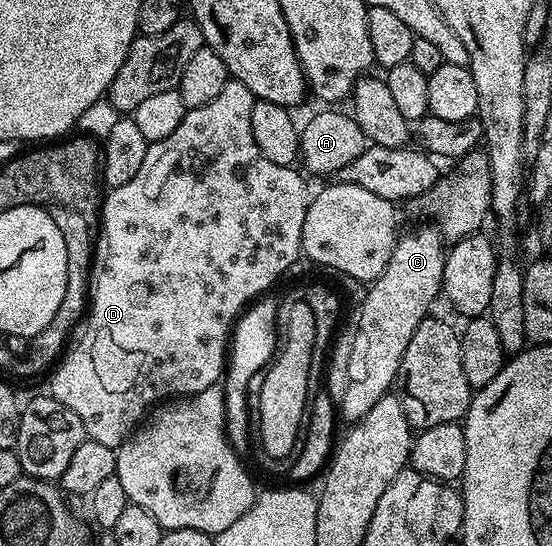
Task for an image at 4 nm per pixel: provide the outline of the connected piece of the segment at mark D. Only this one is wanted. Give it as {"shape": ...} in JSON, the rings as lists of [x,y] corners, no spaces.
{"shape":[[[229,80],[223,91],[211,99],[211,103],[203,103],[203,107],[188,110],[183,123],[179,123],[179,127],[167,135],[167,139],[150,144],[147,159],[143,159],[143,167],[139,167],[135,179],[123,183],[123,187],[109,189],[104,194],[100,206],[99,232],[93,247],[92,269],[88,277],[87,308],[64,348],[63,356],[52,370],[53,382],[48,389],[55,399],[59,399],[59,403],[63,403],[63,407],[71,407],[71,411],[83,419],[86,438],[103,443],[103,447],[117,450],[158,403],[166,399],[180,399],[218,384],[227,368],[227,342],[235,322],[250,302],[272,290],[269,288],[285,277],[287,267],[302,253],[301,232],[311,200],[311,188],[304,181],[306,178],[300,172],[296,173],[293,165],[271,163],[271,159],[263,159],[263,151],[255,147],[255,135],[251,135],[251,107],[254,100],[252,91],[242,81]]]}

